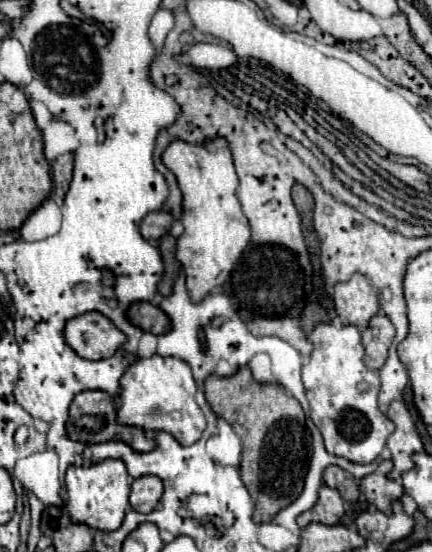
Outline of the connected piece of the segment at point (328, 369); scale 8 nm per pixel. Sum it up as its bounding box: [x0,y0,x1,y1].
[303,324,395,464]

